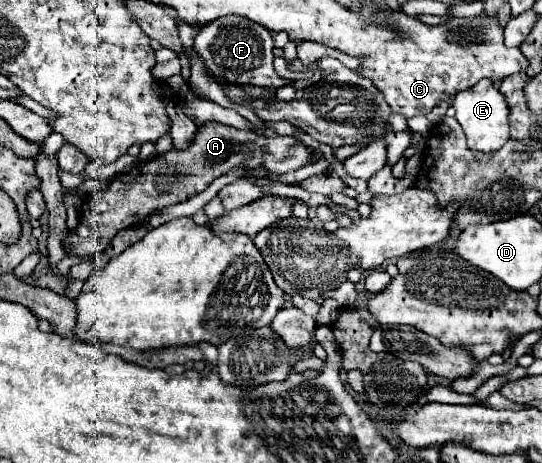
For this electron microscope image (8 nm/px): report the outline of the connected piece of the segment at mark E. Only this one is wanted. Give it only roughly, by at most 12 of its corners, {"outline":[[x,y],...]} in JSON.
{"outline":[[491,81],[457,93],[455,119],[469,149],[509,139],[509,107]]}

